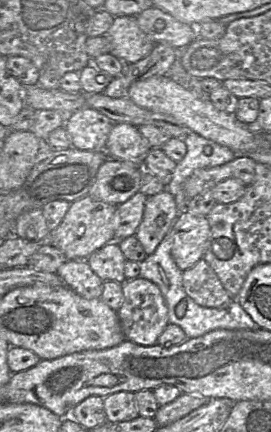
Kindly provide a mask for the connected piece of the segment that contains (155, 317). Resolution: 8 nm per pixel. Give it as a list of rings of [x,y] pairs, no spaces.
[[[137,277],[123,284],[123,302],[117,311],[126,339],[139,345],[152,346],[169,324],[169,310],[160,288],[150,280]]]

